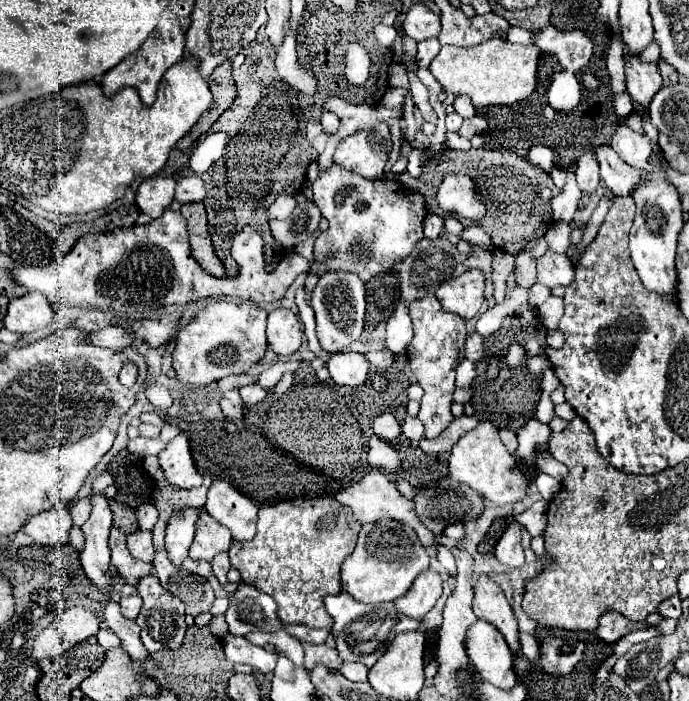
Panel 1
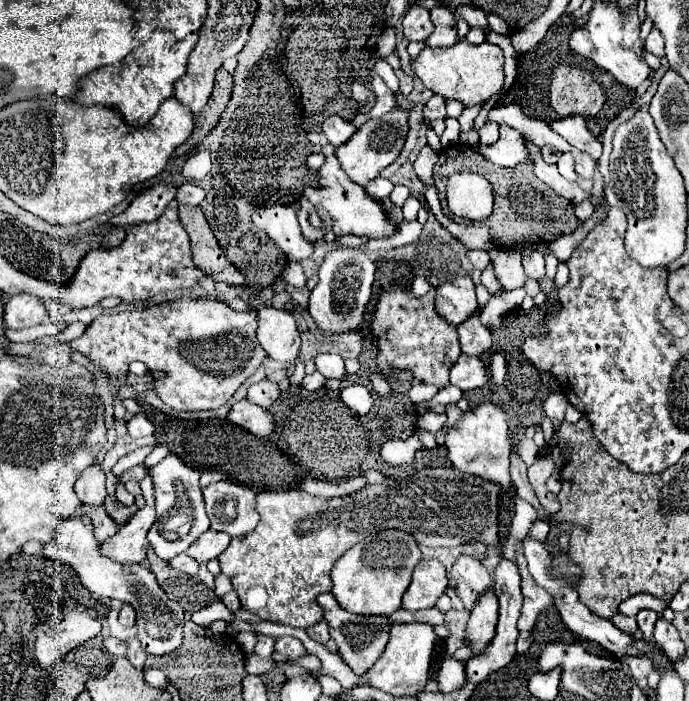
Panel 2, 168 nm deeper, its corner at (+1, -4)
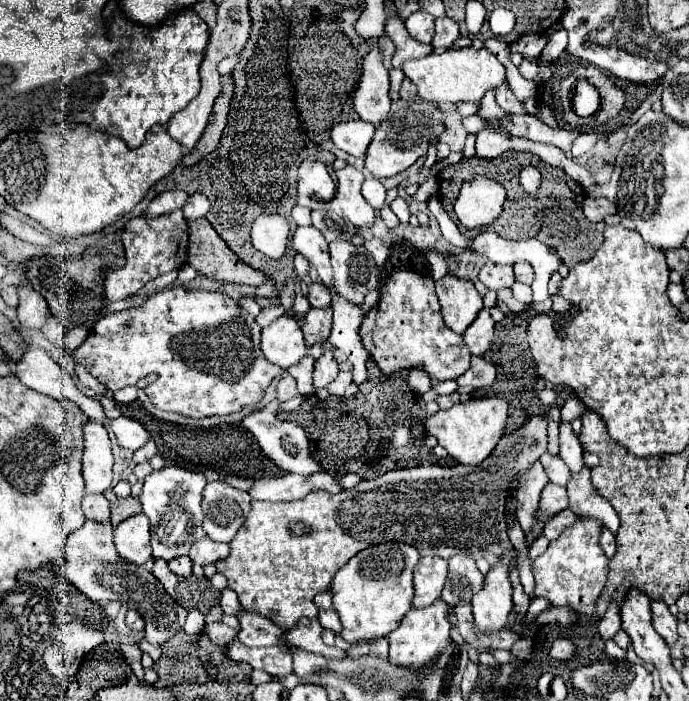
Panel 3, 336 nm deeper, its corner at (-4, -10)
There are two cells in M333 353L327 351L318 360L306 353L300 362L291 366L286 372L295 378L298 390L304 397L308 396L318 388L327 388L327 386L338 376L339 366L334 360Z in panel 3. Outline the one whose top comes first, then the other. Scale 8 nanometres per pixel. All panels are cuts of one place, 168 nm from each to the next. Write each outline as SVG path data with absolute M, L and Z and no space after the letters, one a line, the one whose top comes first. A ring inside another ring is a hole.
M327 351L321 358L316 359L313 371L313 387L312 392L318 388L327 388L327 386L338 376L339 366L334 360L333 353Z
M306 353L300 362L291 366L286 372L295 378L298 390L304 397L308 396L313 387L313 371L315 368L316 360Z

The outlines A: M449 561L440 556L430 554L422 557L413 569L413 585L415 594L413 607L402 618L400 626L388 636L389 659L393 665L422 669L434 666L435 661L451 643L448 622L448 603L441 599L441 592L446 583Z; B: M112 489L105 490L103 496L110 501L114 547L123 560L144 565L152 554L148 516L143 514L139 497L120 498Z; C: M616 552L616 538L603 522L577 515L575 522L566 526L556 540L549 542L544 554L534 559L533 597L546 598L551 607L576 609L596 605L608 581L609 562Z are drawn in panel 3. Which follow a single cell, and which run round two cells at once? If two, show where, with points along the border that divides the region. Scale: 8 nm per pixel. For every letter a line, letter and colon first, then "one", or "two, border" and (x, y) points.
A: two, border (440, 598), (438, 597), (427, 606), (413, 607)
B: two, border (142, 513), (129, 515), (113, 527)
C: two, border (604, 527), (600, 532), (598, 542), (603, 551), (611, 558)

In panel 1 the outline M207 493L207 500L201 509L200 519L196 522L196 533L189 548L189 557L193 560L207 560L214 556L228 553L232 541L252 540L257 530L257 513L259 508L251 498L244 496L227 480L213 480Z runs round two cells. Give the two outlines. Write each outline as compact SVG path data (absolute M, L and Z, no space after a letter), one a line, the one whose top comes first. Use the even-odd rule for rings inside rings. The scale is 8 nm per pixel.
M213 480L203 509L228 528L233 541L252 540L257 530L259 508L227 480Z
M201 509L200 519L196 522L194 540L189 548L189 557L210 562L214 556L228 553L232 541L232 534L228 528L213 520L205 509Z

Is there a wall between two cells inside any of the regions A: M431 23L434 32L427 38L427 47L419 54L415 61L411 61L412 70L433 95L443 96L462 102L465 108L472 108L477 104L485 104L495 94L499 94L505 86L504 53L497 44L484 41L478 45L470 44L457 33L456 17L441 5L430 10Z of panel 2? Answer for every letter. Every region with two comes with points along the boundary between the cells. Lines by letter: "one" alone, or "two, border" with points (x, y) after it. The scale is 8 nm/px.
A: two, border (461, 39), (448, 47), (427, 46)

